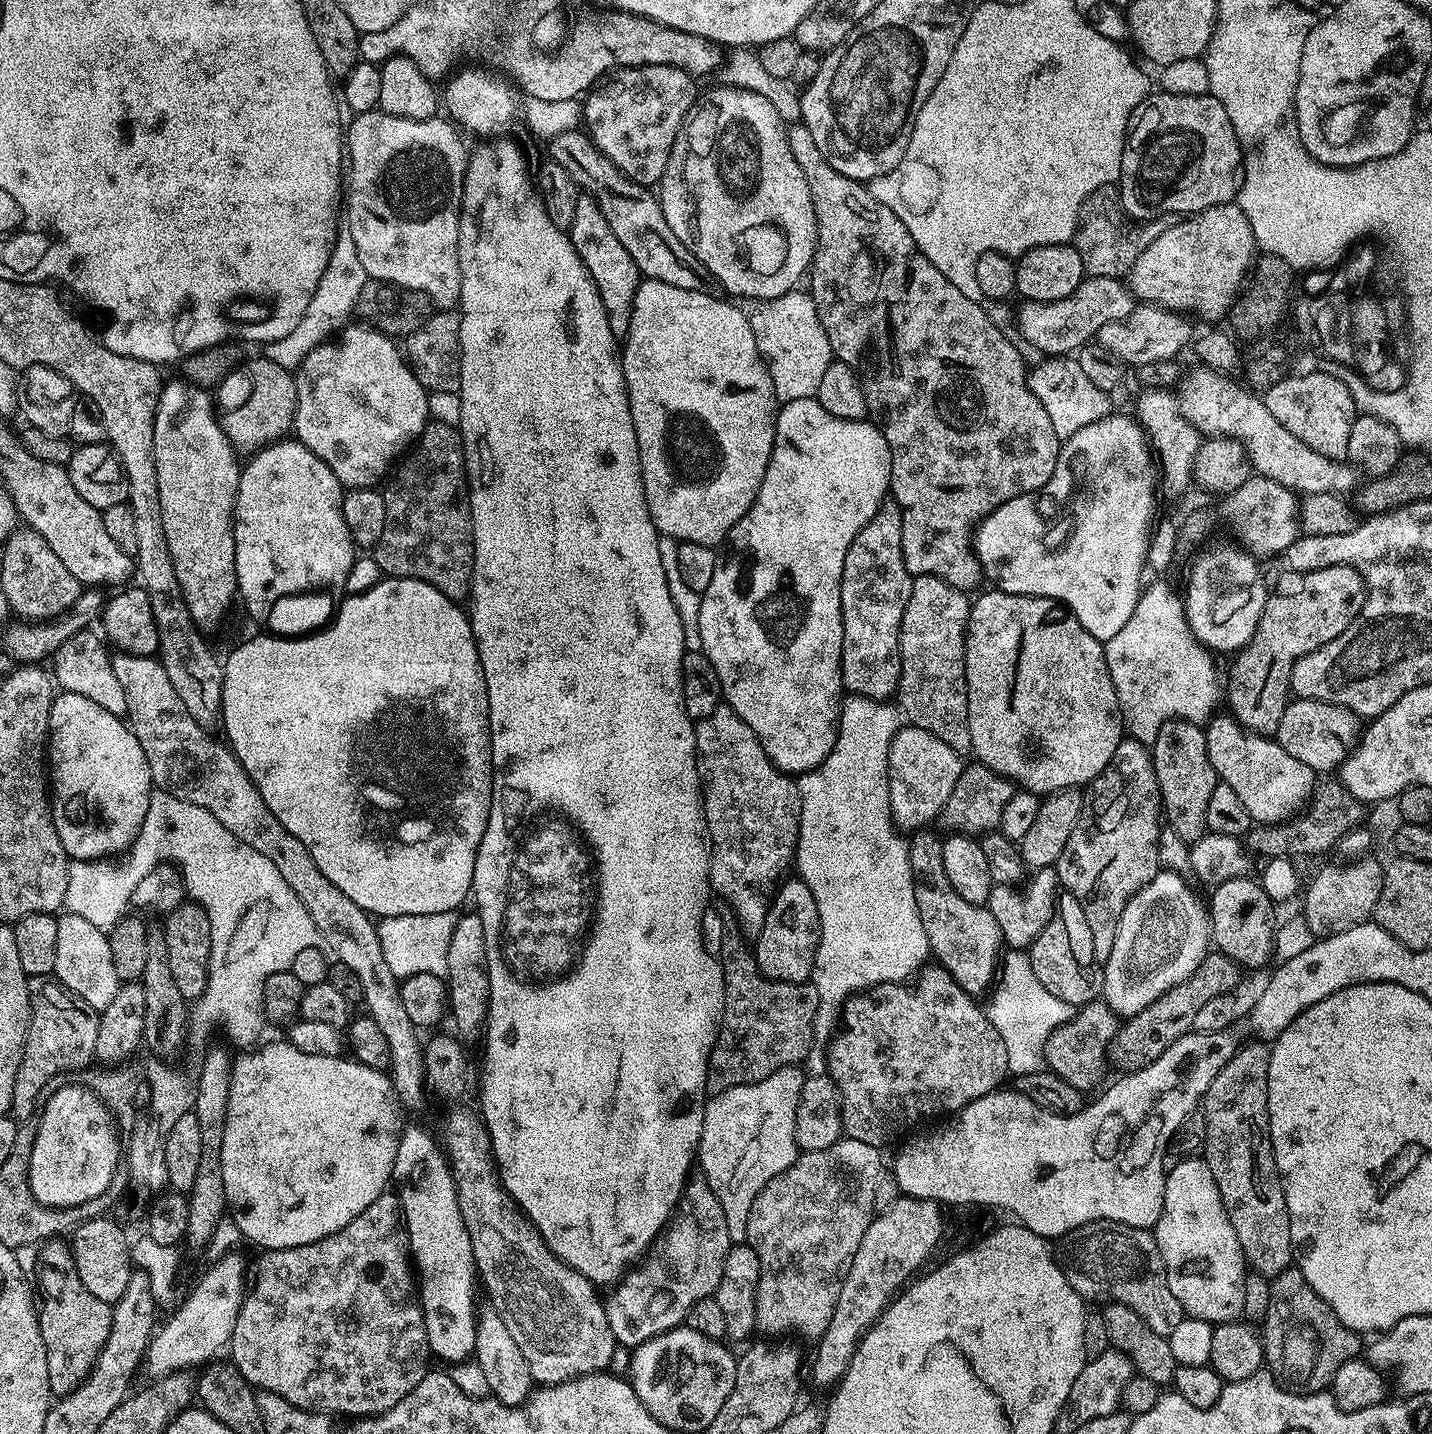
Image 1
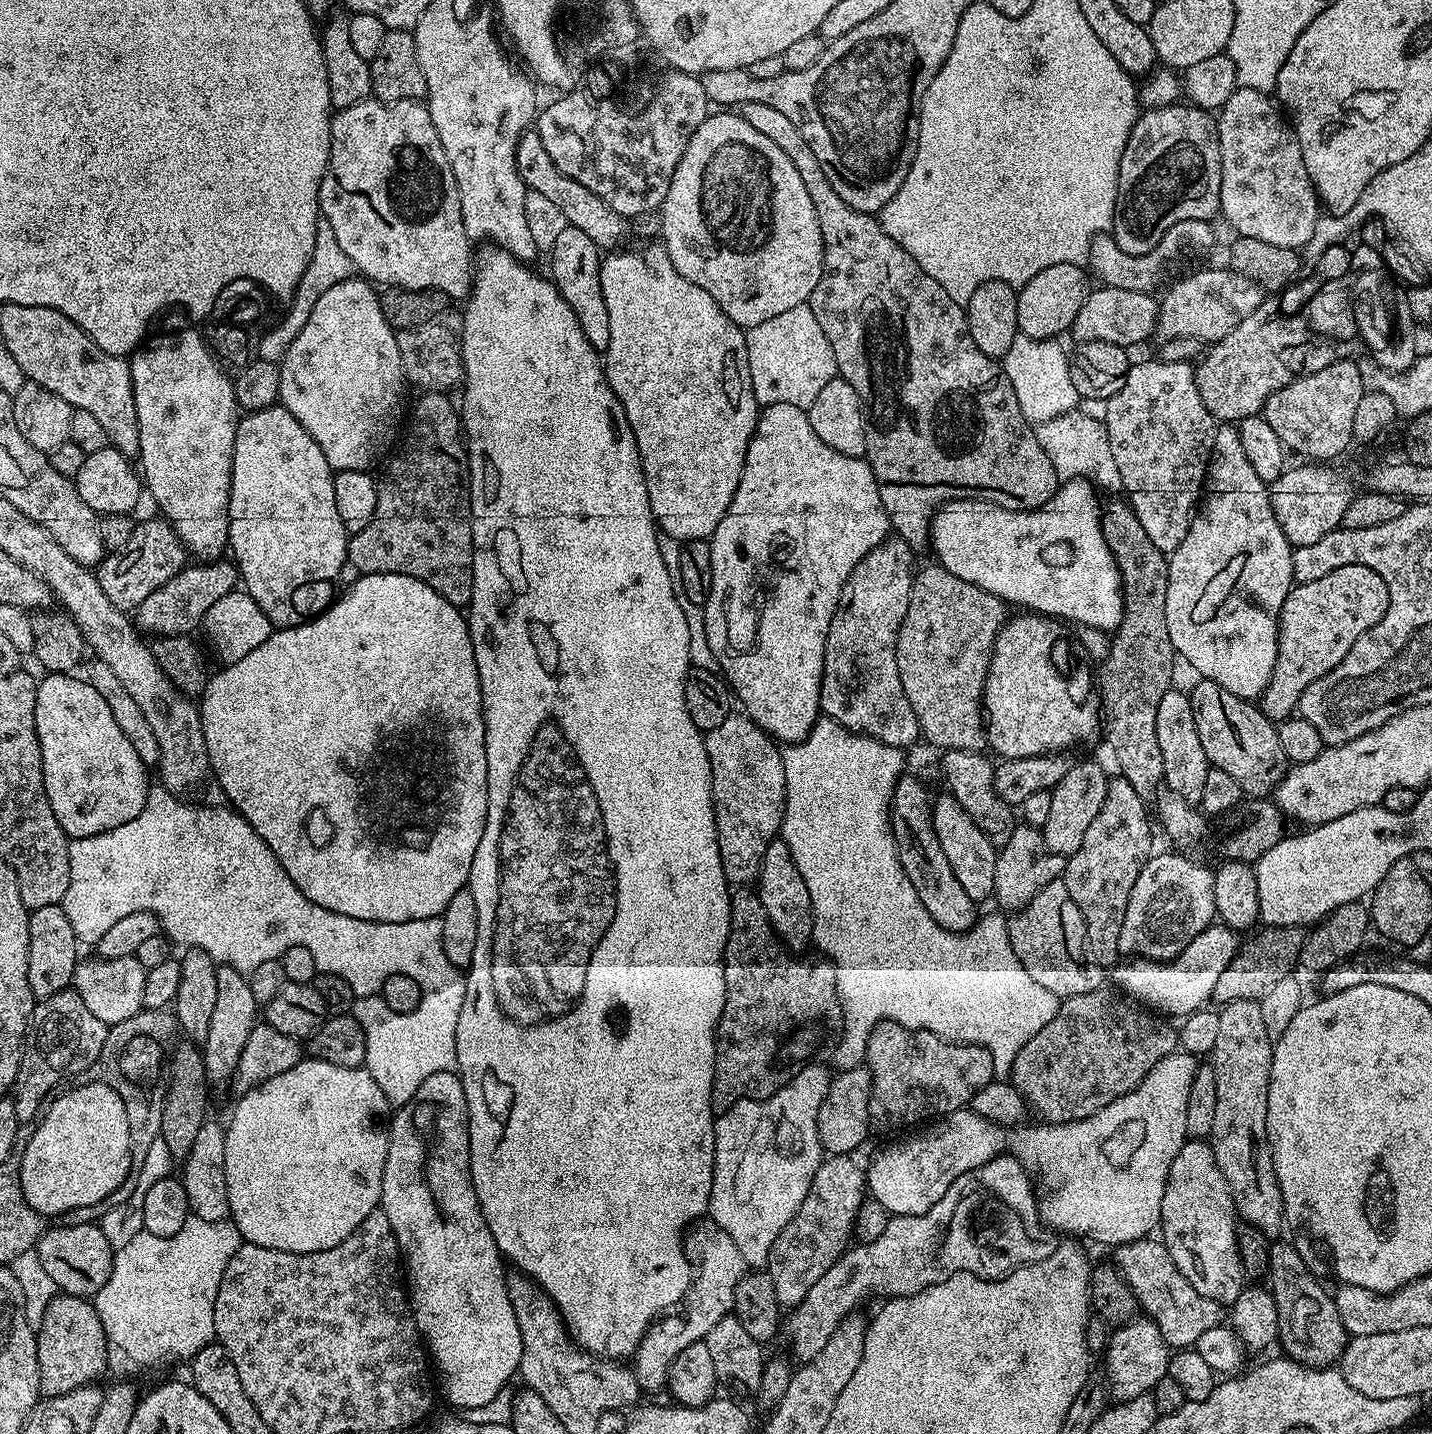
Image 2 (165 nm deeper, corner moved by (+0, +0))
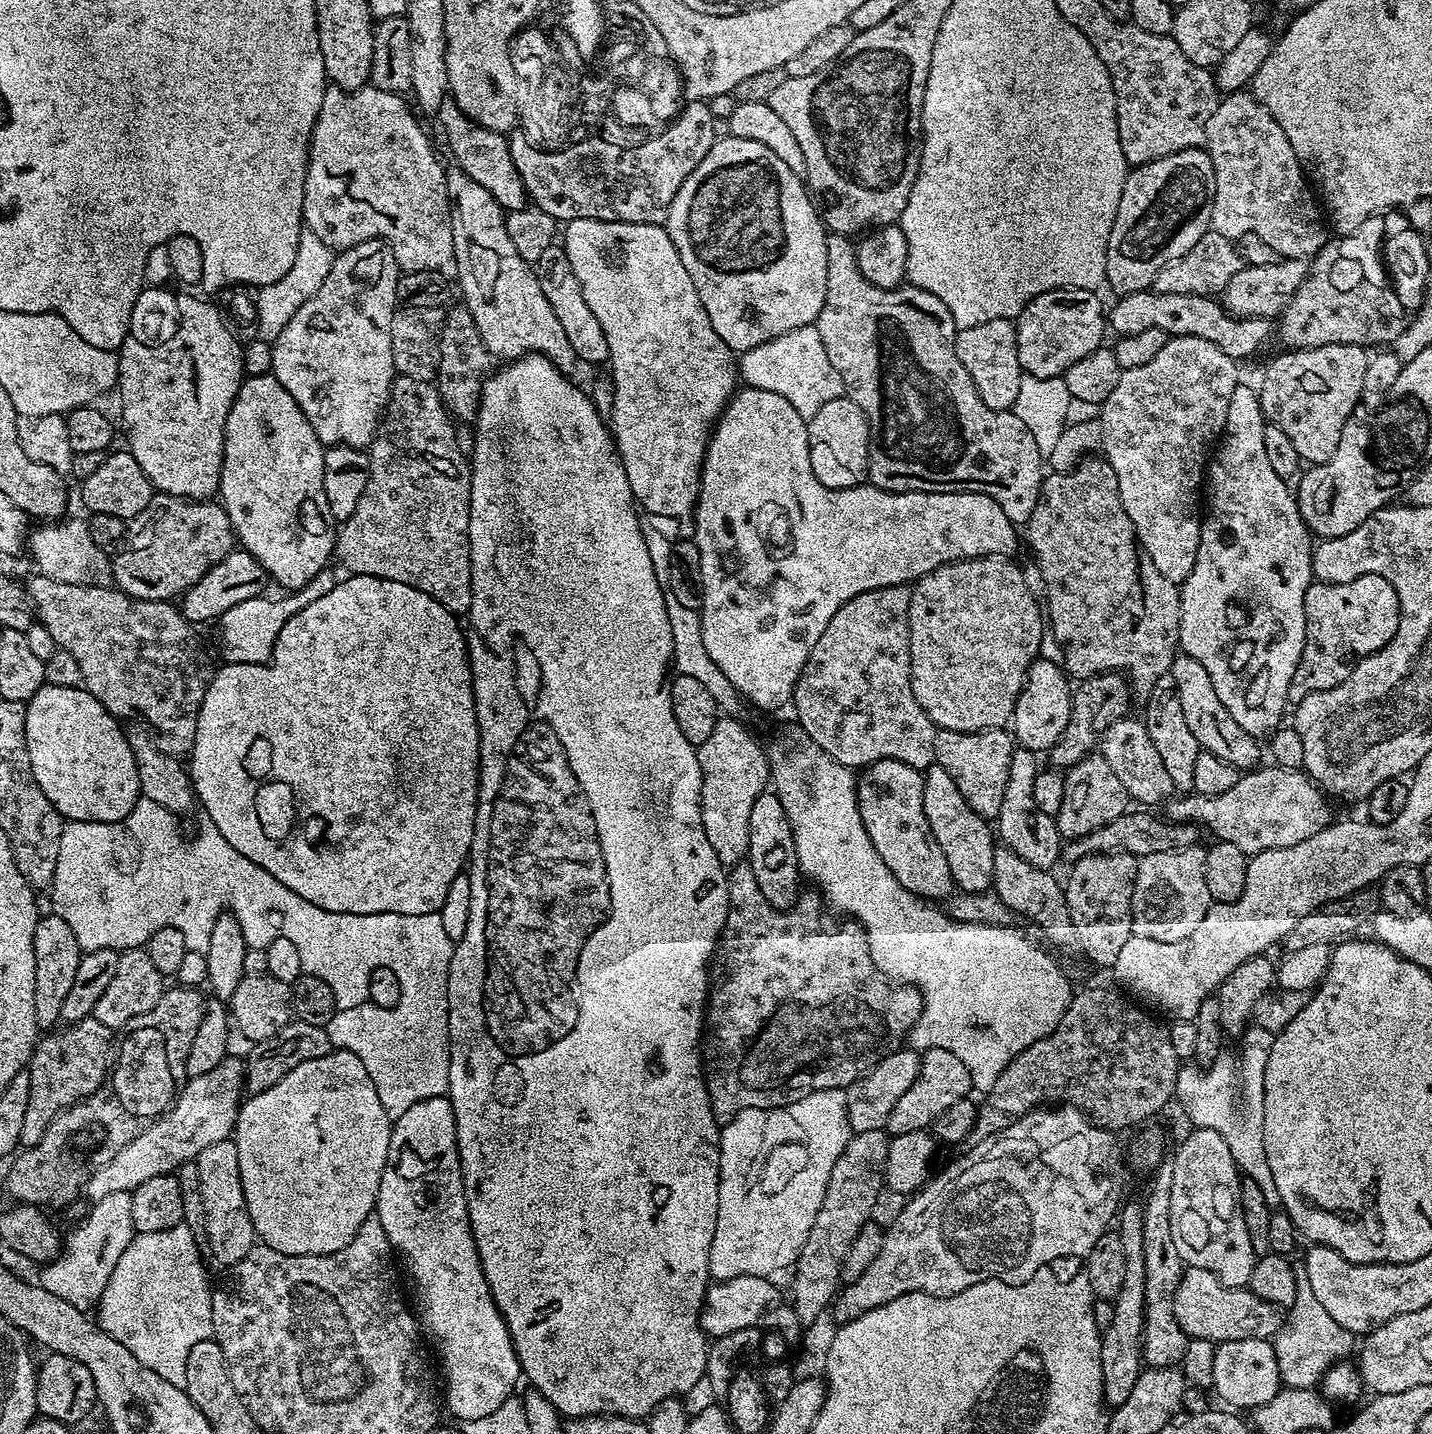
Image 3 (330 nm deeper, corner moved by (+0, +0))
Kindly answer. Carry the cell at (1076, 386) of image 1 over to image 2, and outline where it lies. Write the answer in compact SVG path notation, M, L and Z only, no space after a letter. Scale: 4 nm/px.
M1069 411L1049 421L1037 423L1033 432L1038 438L1039 446L1054 466L1059 481L1091 478L1099 489L1112 492L1108 494L1123 493L1122 474L1115 465L1109 432L1104 422L1080 411Z

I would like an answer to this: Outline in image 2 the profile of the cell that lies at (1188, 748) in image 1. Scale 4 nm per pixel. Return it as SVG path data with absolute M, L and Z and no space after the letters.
M1176 691L1162 694L1162 702L1158 702L1158 747L1162 750L1164 784L1167 791L1178 794L1178 798L1196 806L1202 798L1210 765L1206 750L1202 750L1202 741L1198 739L1198 726L1194 726L1192 697L1187 691Z

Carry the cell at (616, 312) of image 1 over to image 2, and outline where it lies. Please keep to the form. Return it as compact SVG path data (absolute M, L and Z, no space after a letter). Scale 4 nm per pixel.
M568 227L554 241L550 249L552 256L552 272L550 279L556 289L566 298L570 310L574 310L574 318L578 318L578 326L582 326L582 334L597 350L607 348L610 342L610 314L606 312L606 298L602 296L600 281L600 261L602 249L590 238L590 234L582 234L582 230Z

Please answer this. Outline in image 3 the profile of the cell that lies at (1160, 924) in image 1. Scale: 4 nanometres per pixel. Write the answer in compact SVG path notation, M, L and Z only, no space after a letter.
M1193 846L1190 848L1179 848L1178 850L1166 850L1162 854L1150 854L1149 856L1139 857L1138 874L1134 882L1134 898L1132 899L1132 935L1138 938L1154 938L1154 942L1178 942L1184 940L1190 934L1194 934L1198 922L1206 918L1209 908L1214 901L1210 898L1210 890L1206 890L1206 851L1203 847Z

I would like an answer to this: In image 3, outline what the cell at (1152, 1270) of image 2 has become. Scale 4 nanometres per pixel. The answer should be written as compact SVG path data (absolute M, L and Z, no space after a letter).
M1185 1267L1184 1277L1174 1294L1174 1318L1189 1338L1209 1340L1214 1345L1242 1338L1272 1340L1282 1327L1281 1309L1258 1298L1247 1288L1231 1288L1223 1284L1210 1270Z

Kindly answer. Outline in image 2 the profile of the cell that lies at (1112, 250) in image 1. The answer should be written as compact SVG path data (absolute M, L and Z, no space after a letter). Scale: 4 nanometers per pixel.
M1187 220L1178 222L1178 226L1170 226L1158 242L1158 246L1152 252L1147 252L1145 256L1135 256L1126 254L1118 246L1118 242L1110 234L1101 234L1094 238L1088 255L1087 267L1091 275L1096 276L1101 285L1117 288L1118 290L1134 290L1135 292L1151 293L1152 288L1160 284L1160 279L1164 276L1164 271L1168 268L1168 263L1175 258L1179 252L1204 252L1207 248L1212 248L1216 244L1216 236L1212 233L1213 225L1206 220Z

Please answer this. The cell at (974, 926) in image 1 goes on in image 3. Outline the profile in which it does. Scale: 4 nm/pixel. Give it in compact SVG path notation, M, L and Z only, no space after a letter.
M879 760L859 773L856 805L862 826L866 826L866 834L870 834L874 850L878 850L878 858L886 862L890 874L898 878L900 885L925 902L947 901L954 892L952 875L942 854L942 846L938 846L930 822L926 822L923 789L924 772L921 769L911 768L906 762L897 760Z

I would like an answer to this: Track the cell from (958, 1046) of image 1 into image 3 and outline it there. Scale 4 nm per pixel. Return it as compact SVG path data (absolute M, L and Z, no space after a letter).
M941 1048L927 1049L920 1057L920 1073L918 1074L914 1086L898 1098L898 1106L890 1110L890 1118L886 1125L889 1137L898 1134L910 1134L927 1129L942 1114L942 1110L954 1106L954 1102L965 1099L973 1091L970 1070L956 1055L950 1054L950 1050Z

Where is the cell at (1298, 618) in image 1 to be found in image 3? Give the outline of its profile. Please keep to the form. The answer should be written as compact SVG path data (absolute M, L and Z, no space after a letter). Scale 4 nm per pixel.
M1366 574L1353 580L1313 582L1306 590L1306 642L1302 658L1288 691L1289 701L1299 702L1306 694L1330 690L1350 678L1350 670L1362 658L1382 650L1394 638L1400 621L1398 594L1386 578Z

